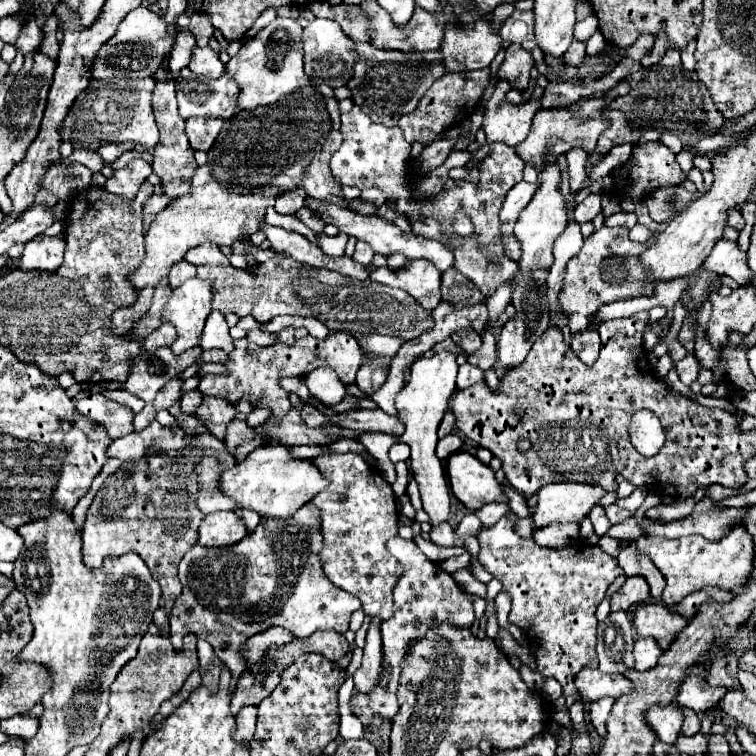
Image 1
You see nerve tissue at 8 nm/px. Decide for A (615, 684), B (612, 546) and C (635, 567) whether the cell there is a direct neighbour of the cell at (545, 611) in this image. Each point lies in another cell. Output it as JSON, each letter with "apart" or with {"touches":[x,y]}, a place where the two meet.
{"A":{"touches":[576,676]},"B":{"touches":[606,552]},"C":{"touches":[619,565]}}

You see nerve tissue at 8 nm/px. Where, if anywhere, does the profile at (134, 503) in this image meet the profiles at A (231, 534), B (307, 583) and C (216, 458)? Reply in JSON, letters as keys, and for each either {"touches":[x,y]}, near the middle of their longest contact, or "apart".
{"A":{"touches":[198,528]},"B":{"touches":[179,578]},"C":{"touches":[198,484]}}

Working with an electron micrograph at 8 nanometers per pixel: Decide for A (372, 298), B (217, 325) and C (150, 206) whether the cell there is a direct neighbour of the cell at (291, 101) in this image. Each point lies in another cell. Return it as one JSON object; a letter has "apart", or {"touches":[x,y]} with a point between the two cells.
{"A":{"touches":[200,244]},"B":"apart","C":{"touches":[157,215]}}

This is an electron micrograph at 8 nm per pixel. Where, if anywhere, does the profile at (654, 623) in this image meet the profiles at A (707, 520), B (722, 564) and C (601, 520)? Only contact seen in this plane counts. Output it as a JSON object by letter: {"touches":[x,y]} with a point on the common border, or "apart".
{"A":"apart","B":{"touches":[664,604]},"C":"apart"}

